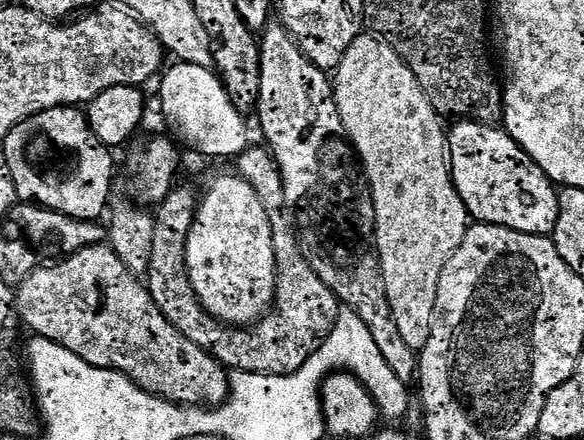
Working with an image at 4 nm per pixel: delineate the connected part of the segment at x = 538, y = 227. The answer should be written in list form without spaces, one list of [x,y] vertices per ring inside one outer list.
[[[460,120],[456,127],[447,131],[448,160],[452,172],[452,183],[462,196],[462,204],[466,204],[469,215],[477,223],[486,226],[505,226],[523,234],[543,234],[551,236],[558,224],[558,208],[560,196],[557,187],[538,168],[538,164],[528,155],[503,128],[492,124]]]

